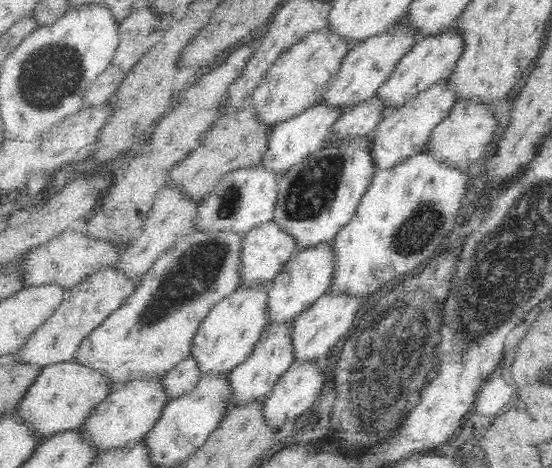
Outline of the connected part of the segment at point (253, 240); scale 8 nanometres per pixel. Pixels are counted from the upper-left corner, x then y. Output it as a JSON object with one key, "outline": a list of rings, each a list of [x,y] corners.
{"outline":[[[272,221],[261,224],[243,235],[240,242],[238,284],[241,288],[267,288],[283,270],[296,250],[295,241]]]}

